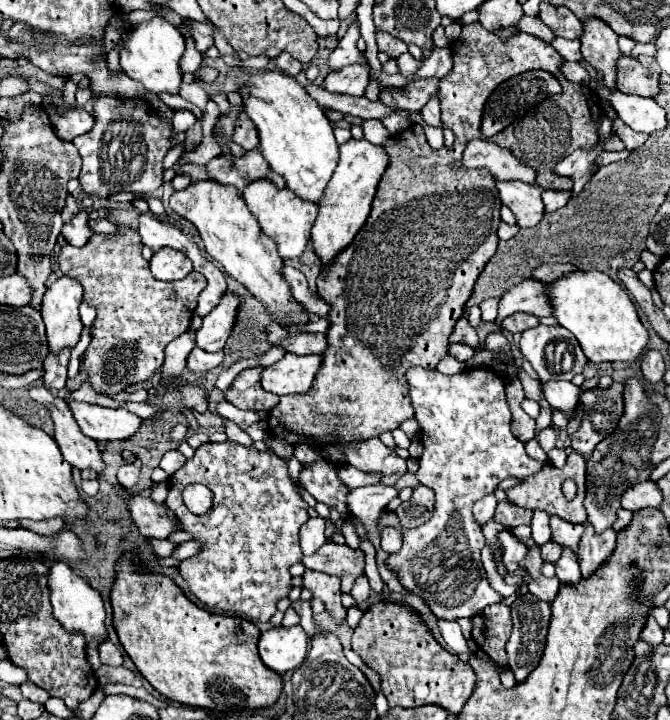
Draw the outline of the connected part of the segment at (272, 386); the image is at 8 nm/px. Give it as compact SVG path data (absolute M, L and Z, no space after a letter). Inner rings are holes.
M286 353L278 363L262 373L262 387L276 395L308 393L314 377L322 365L322 355L294 355Z

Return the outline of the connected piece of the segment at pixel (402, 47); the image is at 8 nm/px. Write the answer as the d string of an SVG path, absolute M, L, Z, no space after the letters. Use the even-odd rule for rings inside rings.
M382 31L376 33L376 41L378 41L378 49L384 51L390 59L396 59L396 57L400 57L400 53L408 51L408 45L404 41L400 41L388 33L382 33Z

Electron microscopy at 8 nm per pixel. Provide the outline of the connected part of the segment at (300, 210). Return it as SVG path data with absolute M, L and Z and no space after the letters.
M254 181L244 189L244 201L250 213L258 219L264 235L268 235L276 245L282 259L298 259L304 255L310 243L310 229L318 215L318 205L296 197L288 189L276 189L270 181Z

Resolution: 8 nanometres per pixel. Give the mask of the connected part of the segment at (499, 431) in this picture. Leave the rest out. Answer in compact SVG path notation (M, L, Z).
M414 367L408 371L408 385L412 407L416 411L416 421L420 423L420 441L424 445L424 453L418 459L418 477L420 483L426 483L426 487L436 493L436 511L434 517L420 529L402 529L404 545L400 553L392 553L386 559L386 565L390 569L396 569L400 583L406 589L418 593L424 601L428 601L430 609L438 619L454 621L460 617L474 617L476 613L480 613L480 609L492 603L500 603L502 597L486 581L486 573L480 561L484 535L472 517L472 507L478 497L494 493L502 479L534 475L544 467L544 463L532 459L526 453L524 443L512 435L512 413L506 403L506 383L490 367L470 367L450 377L442 375L436 369L428 371Z

